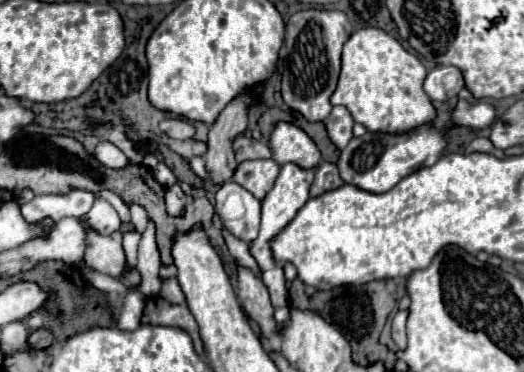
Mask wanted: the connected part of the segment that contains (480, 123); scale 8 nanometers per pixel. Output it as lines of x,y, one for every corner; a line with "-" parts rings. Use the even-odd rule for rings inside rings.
460,100
452,118
454,118
456,124
464,124
464,126
470,126
470,128
478,130
478,128
486,128
494,122
496,110
494,110
494,106
490,106
486,102
468,104
468,102

